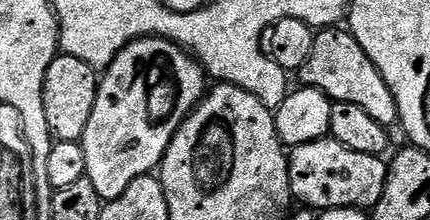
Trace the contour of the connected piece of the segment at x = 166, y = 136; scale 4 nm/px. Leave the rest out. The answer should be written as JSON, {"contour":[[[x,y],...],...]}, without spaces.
{"contour":[[[145,36],[141,40],[133,40],[123,50],[119,50],[119,54],[111,62],[109,68],[104,69],[103,75],[100,77],[97,86],[97,97],[95,98],[95,110],[91,110],[91,118],[87,122],[87,130],[81,135],[79,141],[83,154],[87,158],[87,166],[85,167],[85,178],[90,179],[95,191],[102,202],[108,202],[119,198],[123,194],[123,190],[127,190],[127,186],[131,186],[131,182],[135,182],[135,178],[150,175],[154,170],[160,169],[161,160],[167,154],[167,146],[171,146],[171,142],[175,138],[175,134],[181,128],[181,123],[193,113],[194,108],[201,101],[202,96],[207,91],[207,73],[202,68],[197,57],[186,52],[180,44],[174,44],[171,40],[162,40],[159,36]]]}

